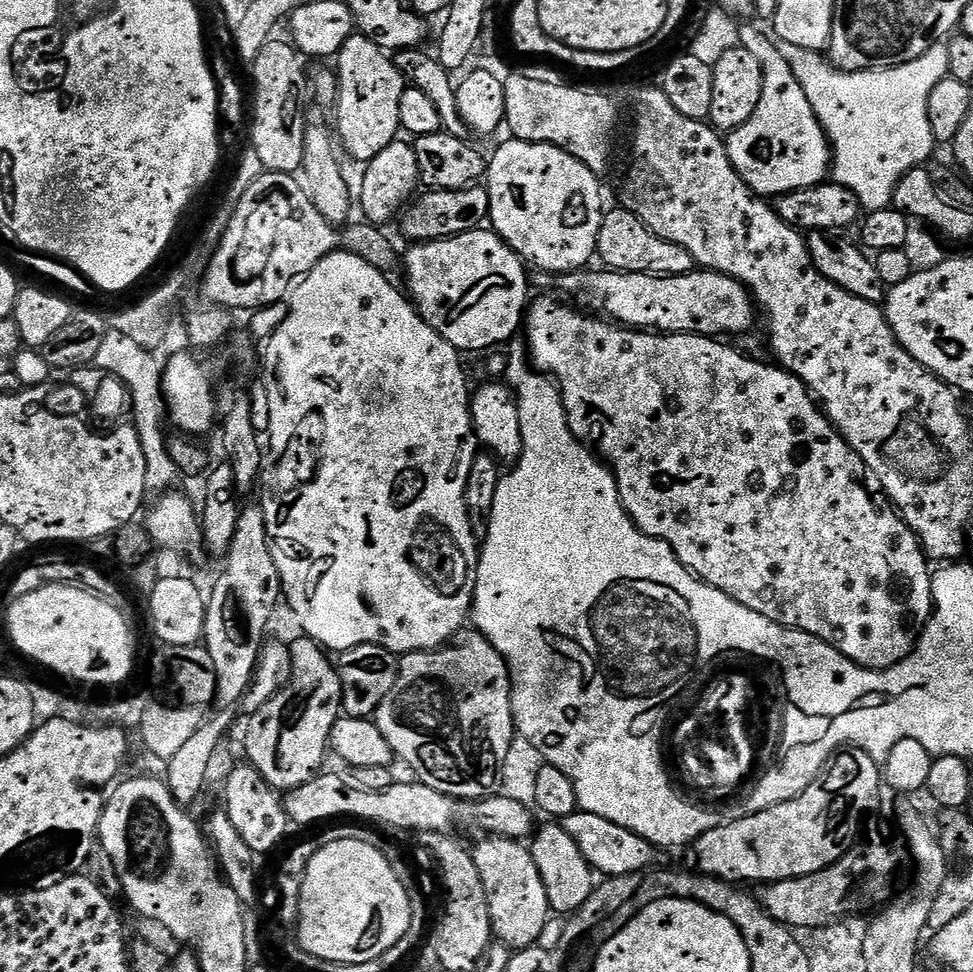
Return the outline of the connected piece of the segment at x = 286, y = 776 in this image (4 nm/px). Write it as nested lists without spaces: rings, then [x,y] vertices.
[[[299,638],[291,641],[290,651],[292,654],[292,672],[288,676],[283,688],[266,706],[262,706],[256,712],[247,717],[248,729],[244,732],[244,752],[247,763],[257,768],[267,784],[281,793],[287,794],[292,789],[310,782],[316,776],[321,775],[324,764],[324,755],[330,752],[332,728],[342,715],[340,707],[340,673],[337,665],[332,664],[329,653],[321,648],[311,638]]]

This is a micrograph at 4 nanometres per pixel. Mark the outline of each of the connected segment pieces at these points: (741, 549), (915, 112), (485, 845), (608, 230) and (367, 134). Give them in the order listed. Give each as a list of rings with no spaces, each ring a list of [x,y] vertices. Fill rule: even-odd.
[[[540,296],[537,300],[535,297],[526,309],[522,336],[526,341],[531,367],[541,374],[550,374],[551,379],[556,381],[572,433],[579,440],[591,442],[616,475],[620,501],[637,528],[656,540],[664,540],[692,575],[722,590],[722,594],[734,598],[734,602],[754,610],[754,614],[762,614],[762,618],[770,618],[770,622],[780,624],[783,628],[809,632],[830,647],[840,649],[847,660],[862,668],[883,670],[901,664],[916,648],[924,625],[931,620],[934,611],[930,561],[918,537],[888,501],[888,495],[880,488],[878,478],[872,475],[866,462],[862,462],[859,454],[832,427],[808,387],[775,363],[763,364],[760,360],[751,360],[710,336],[637,330],[609,322],[596,314],[587,315],[583,316],[559,304],[552,296]]]
[[[779,42],[779,46],[794,78],[798,78],[802,90],[806,90],[806,98],[810,98],[810,106],[832,146],[831,179],[849,188],[865,213],[889,207],[900,179],[910,170],[927,165],[927,160],[932,156],[934,141],[926,106],[930,106],[930,90],[934,90],[934,86],[949,75],[947,43],[930,46],[930,50],[914,58],[914,62],[893,68],[876,68],[872,72],[842,72],[839,68],[833,68],[819,52],[802,50],[802,46],[790,46],[790,42]]]
[[[489,835],[481,840],[484,841],[477,848],[473,847],[471,853],[486,890],[493,937],[509,950],[539,945],[550,909],[546,886],[542,886],[542,874],[538,874],[538,866],[534,866],[531,851],[521,841],[507,840],[504,836]]]
[[[622,207],[605,211],[604,221],[598,230],[596,256],[605,269],[613,272],[645,272],[647,276],[681,276],[693,271],[692,255],[682,246],[656,236],[643,224],[635,212]]]
[[[353,34],[334,58],[336,128],[339,143],[356,160],[367,162],[390,146],[401,131],[398,106],[406,87],[395,59],[370,38]]]

